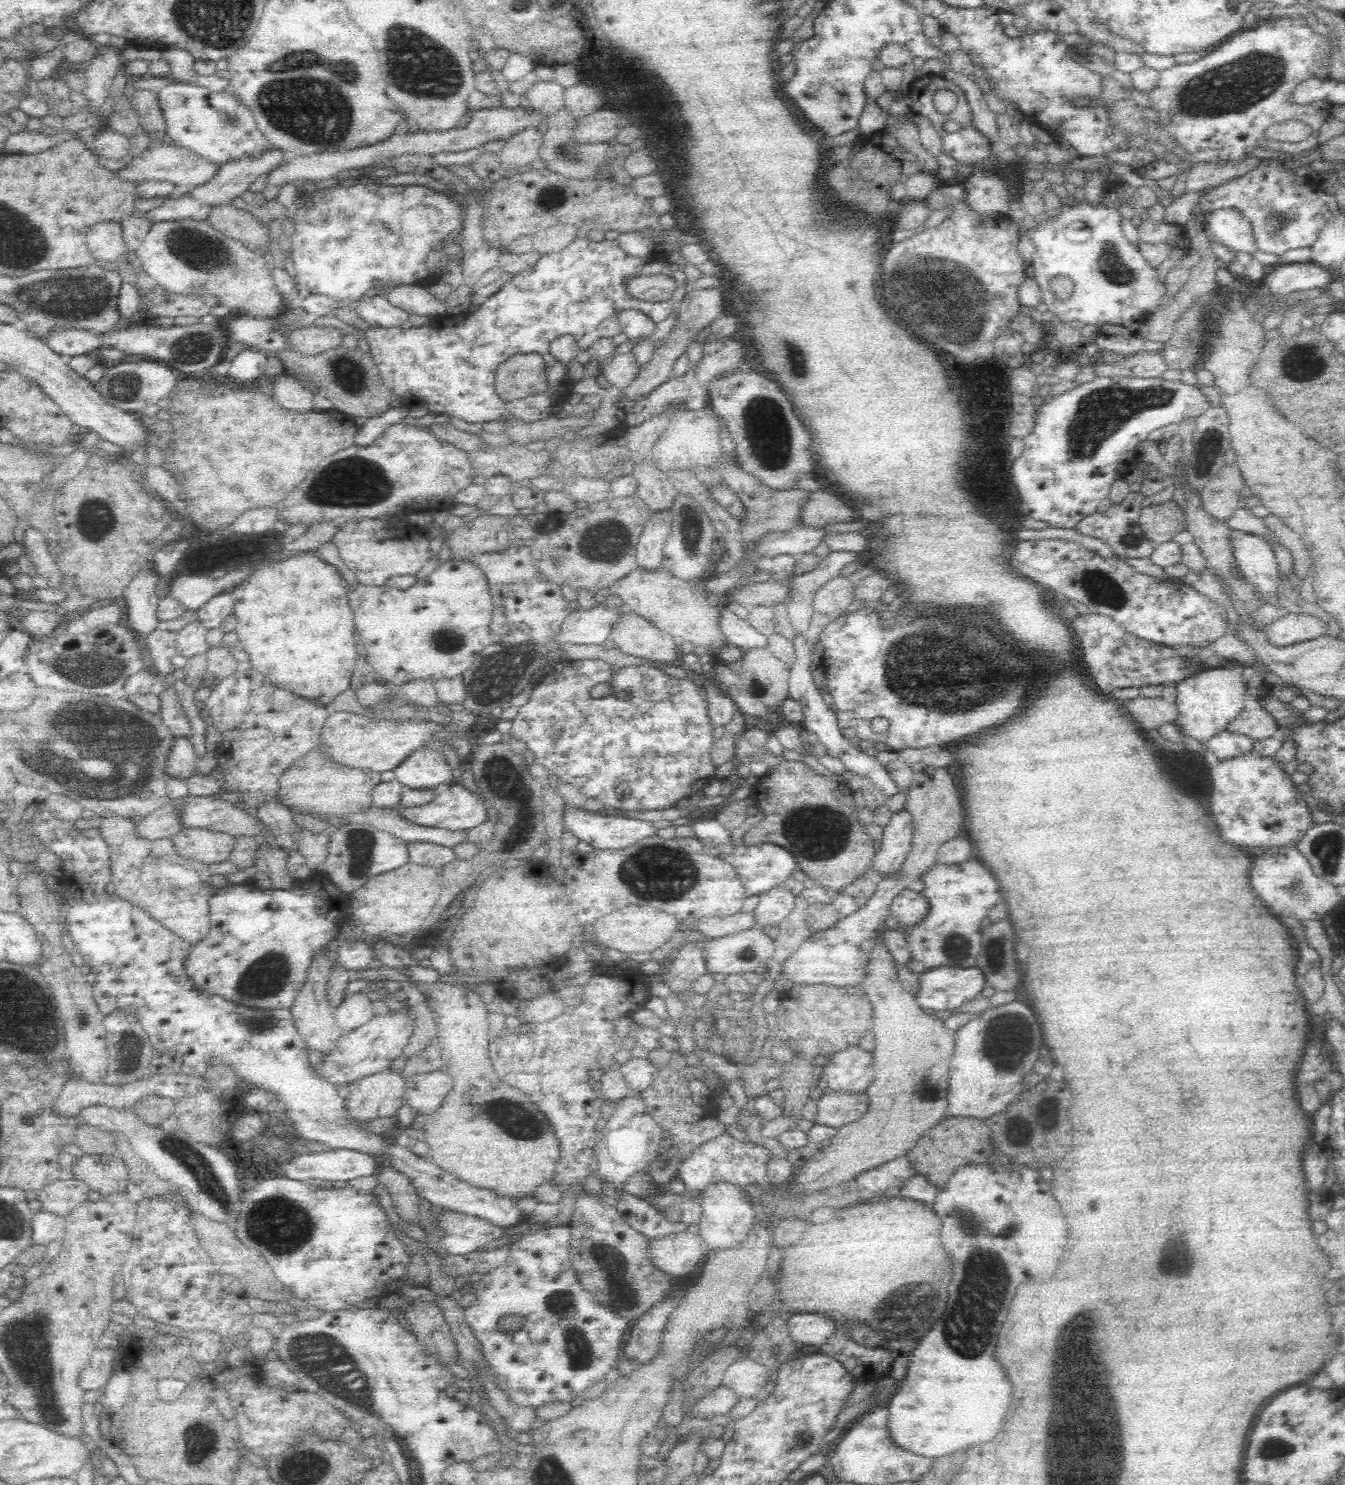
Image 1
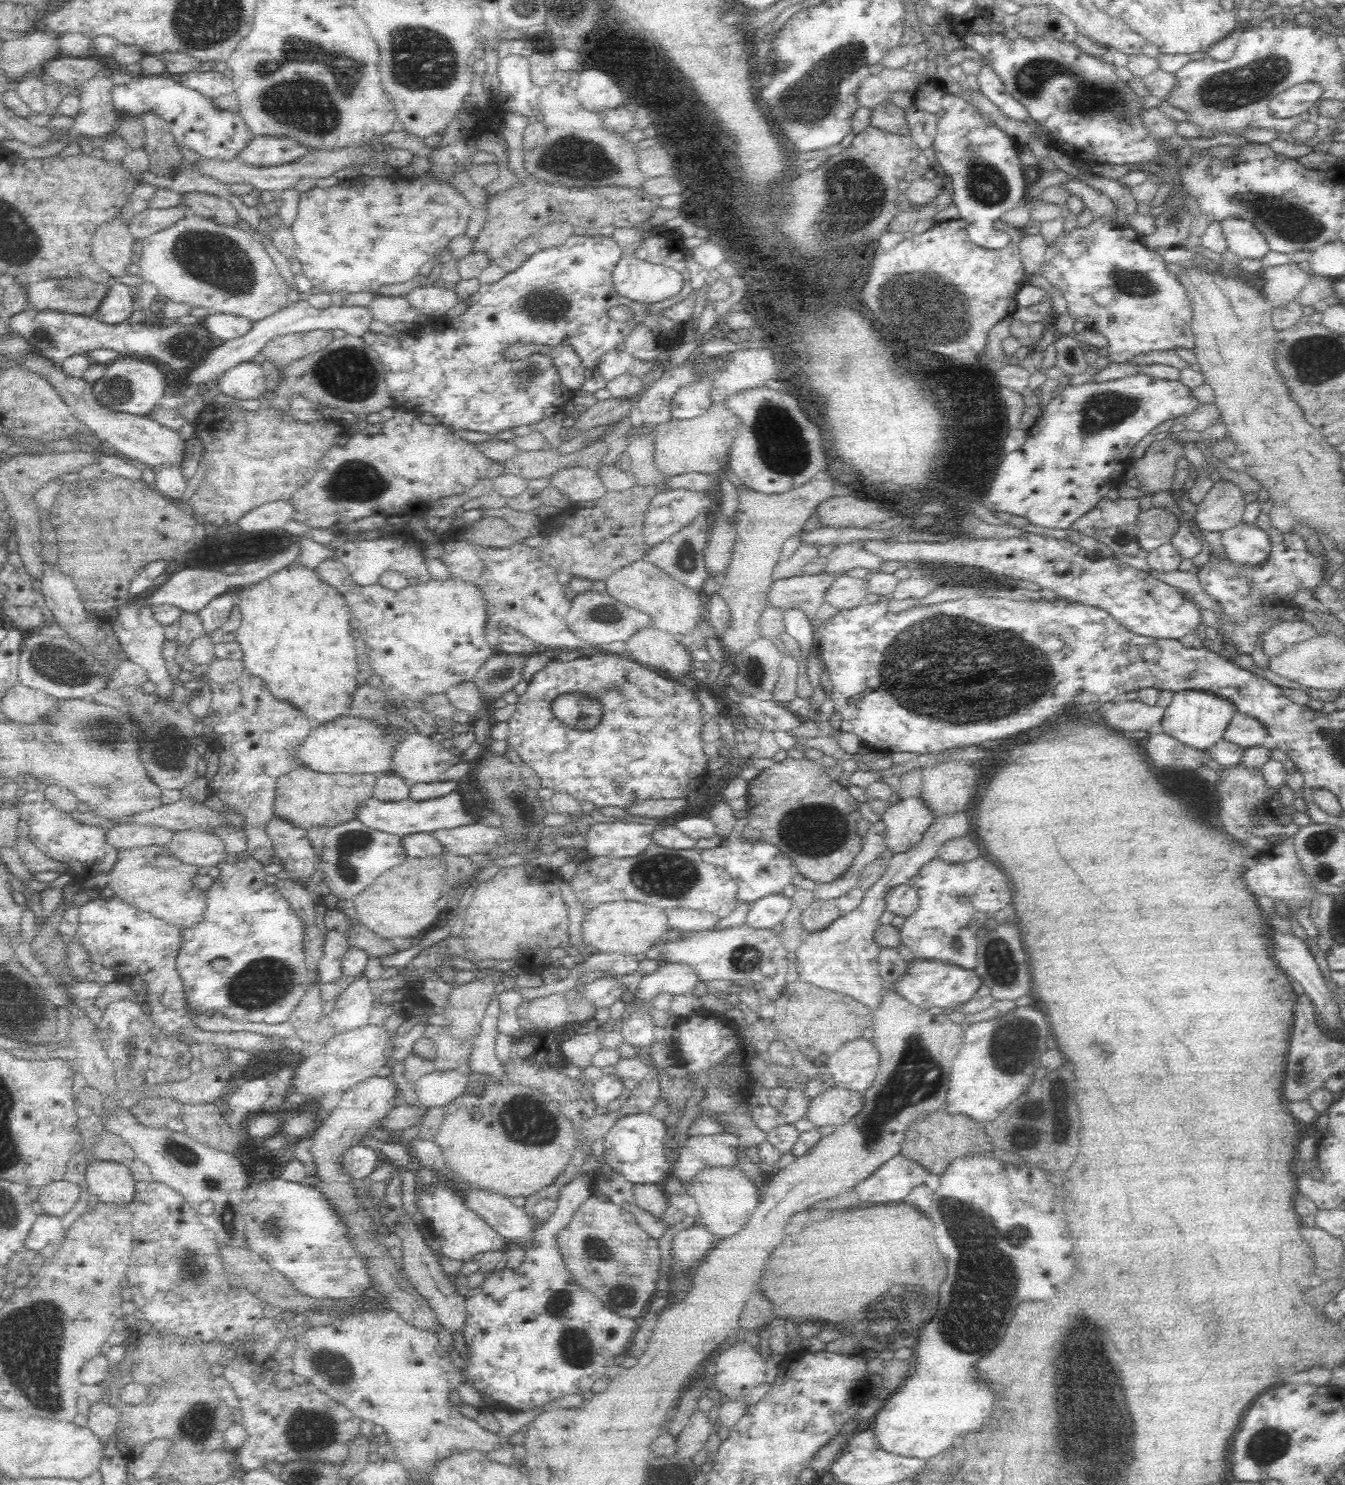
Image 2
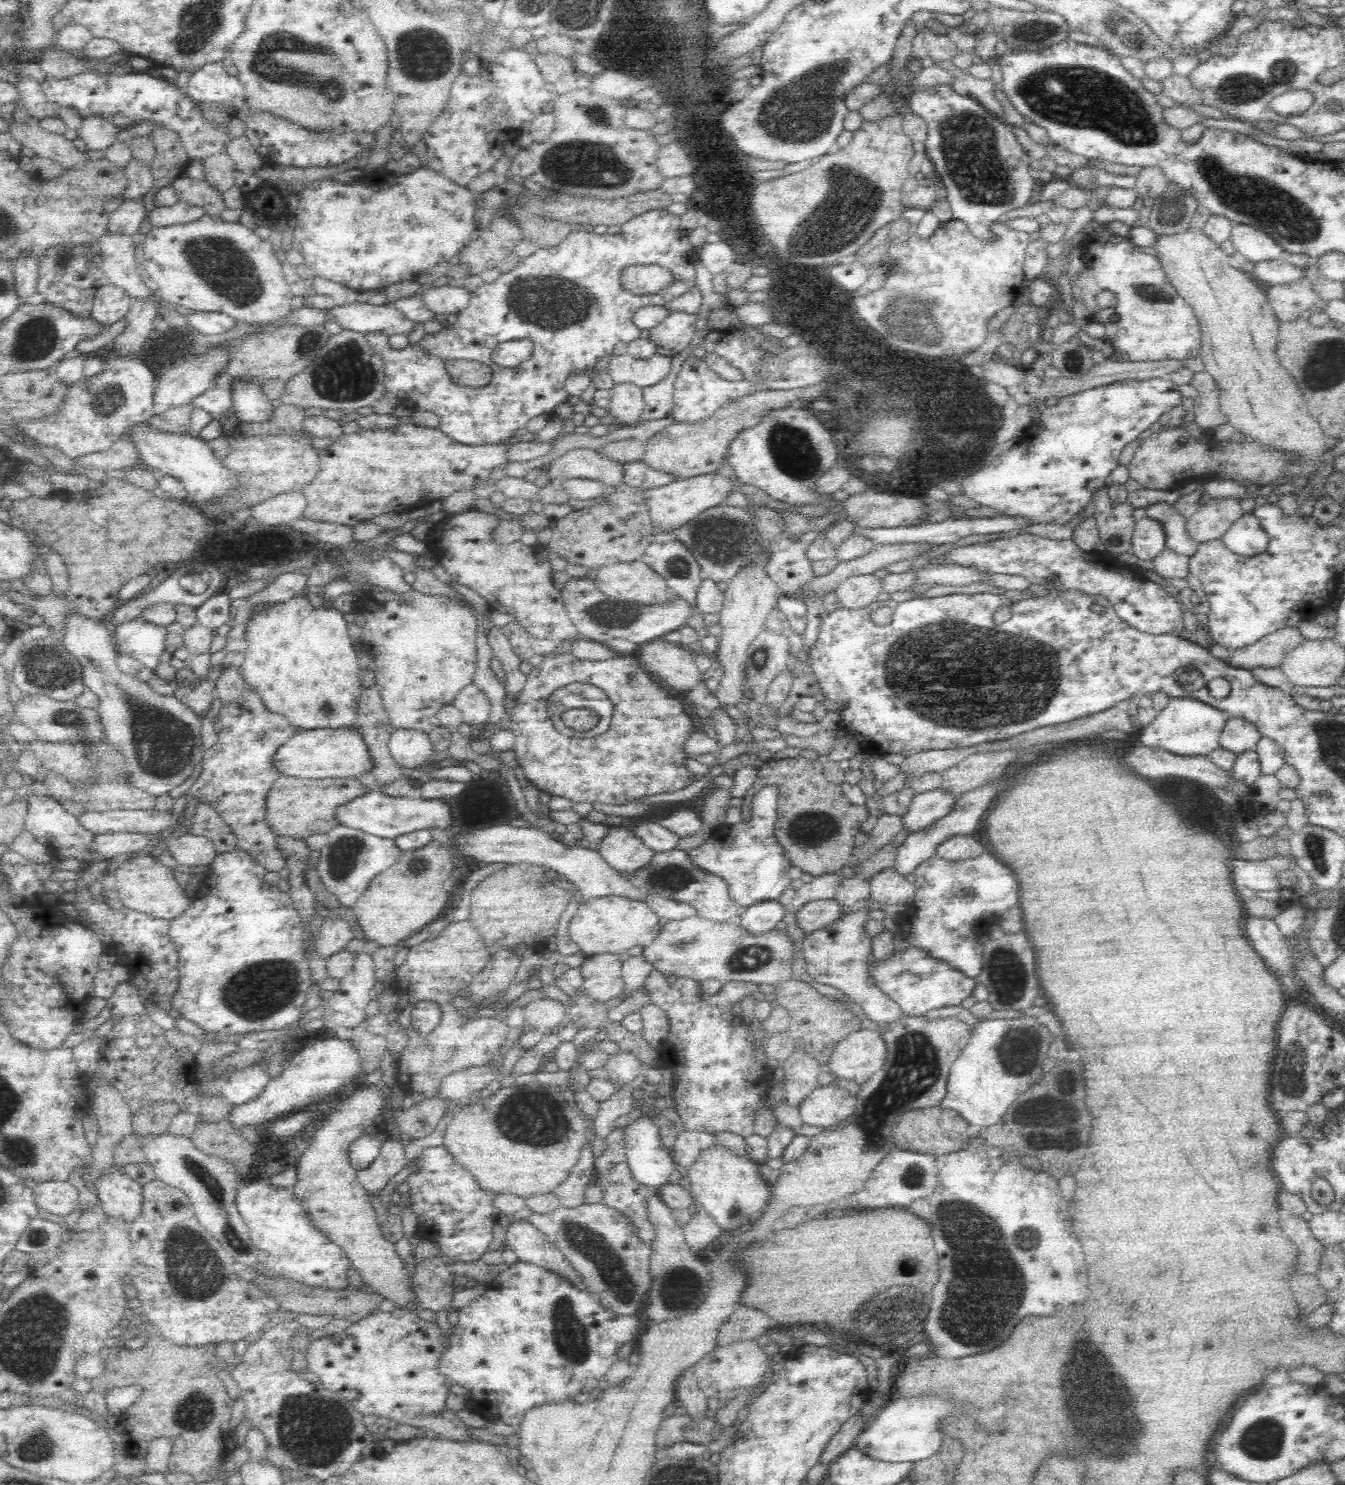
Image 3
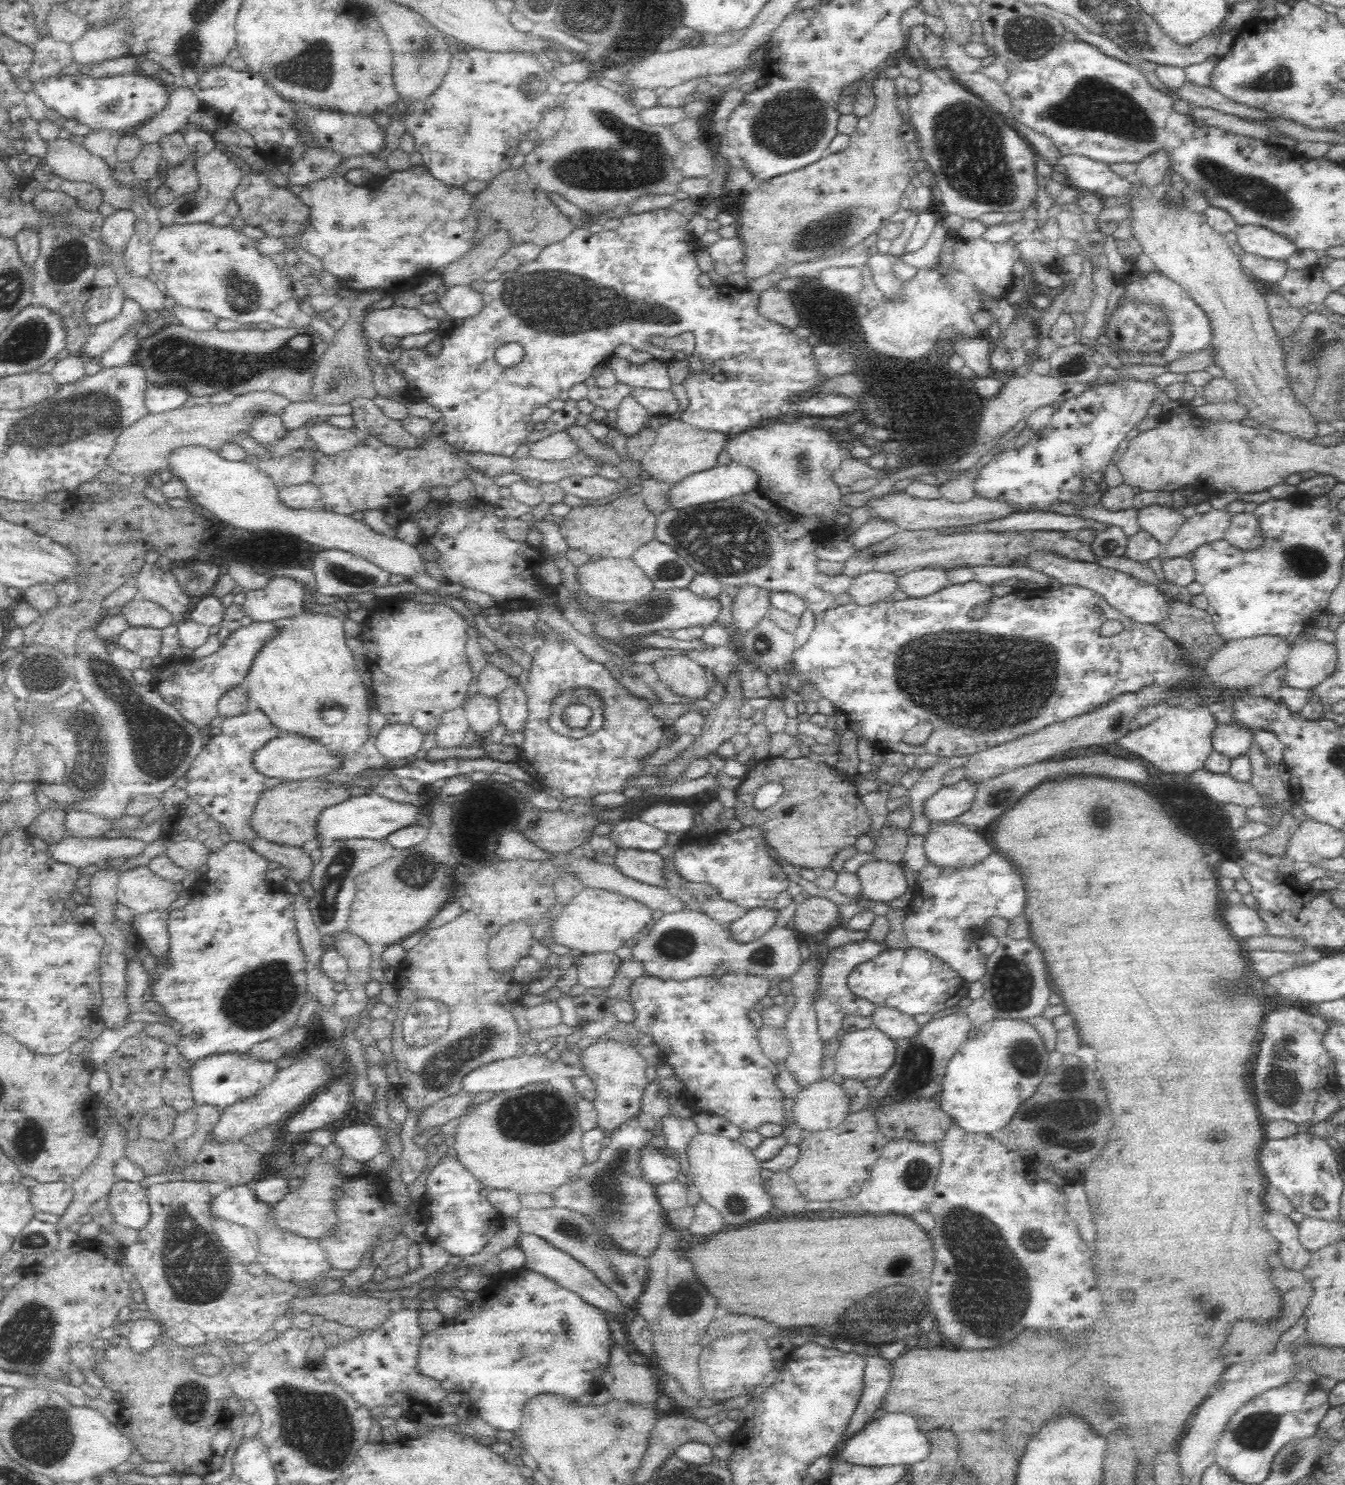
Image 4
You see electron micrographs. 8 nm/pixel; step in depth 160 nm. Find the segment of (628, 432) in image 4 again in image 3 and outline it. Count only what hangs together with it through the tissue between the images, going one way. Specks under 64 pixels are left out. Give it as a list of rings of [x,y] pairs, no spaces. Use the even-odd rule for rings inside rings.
[[[624,382],[614,384],[609,389],[612,394],[609,409],[615,420],[622,423],[638,422],[644,405],[643,388],[640,385]]]

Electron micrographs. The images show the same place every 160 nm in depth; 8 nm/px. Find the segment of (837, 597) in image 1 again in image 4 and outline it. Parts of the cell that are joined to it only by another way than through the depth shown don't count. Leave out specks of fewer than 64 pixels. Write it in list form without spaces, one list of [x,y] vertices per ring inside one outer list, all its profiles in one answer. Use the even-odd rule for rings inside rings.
[[[864,573],[851,579],[846,593],[850,602],[861,607],[868,606],[891,595],[897,589],[896,580],[898,577],[892,573]]]

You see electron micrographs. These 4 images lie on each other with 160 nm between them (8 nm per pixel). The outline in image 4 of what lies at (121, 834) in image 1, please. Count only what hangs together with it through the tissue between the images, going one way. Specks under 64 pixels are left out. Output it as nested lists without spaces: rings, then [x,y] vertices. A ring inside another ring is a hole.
[[[139,865],[128,869],[119,876],[116,889],[117,902],[127,908],[129,913],[138,915],[152,911],[172,911],[171,906],[180,896],[182,884],[177,884],[154,875],[149,865]]]

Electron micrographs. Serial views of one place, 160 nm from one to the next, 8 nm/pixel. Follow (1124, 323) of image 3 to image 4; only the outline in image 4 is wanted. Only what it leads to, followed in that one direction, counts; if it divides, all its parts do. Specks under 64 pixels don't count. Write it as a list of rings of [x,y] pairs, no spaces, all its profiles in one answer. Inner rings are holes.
[[[1131,257],[1124,262],[1124,270],[1120,274],[1114,274],[1117,285],[1124,287],[1124,294],[1118,300],[1118,307],[1122,308],[1124,304],[1130,302],[1142,302],[1151,306],[1160,306],[1162,316],[1169,325],[1169,342],[1156,350],[1166,361],[1178,360],[1187,354],[1195,353],[1210,347],[1211,327],[1210,322],[1204,313],[1192,301],[1192,298],[1186,294],[1178,284],[1170,281],[1168,277],[1163,276],[1160,272],[1142,271],[1136,266],[1136,257]]]

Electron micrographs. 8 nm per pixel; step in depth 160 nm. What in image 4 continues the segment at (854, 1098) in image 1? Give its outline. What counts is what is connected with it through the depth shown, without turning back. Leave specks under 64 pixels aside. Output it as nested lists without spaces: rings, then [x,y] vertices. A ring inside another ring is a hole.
[[[837,1078],[823,1079],[804,1087],[794,1098],[793,1119],[815,1133],[834,1129],[846,1120],[850,1098]]]

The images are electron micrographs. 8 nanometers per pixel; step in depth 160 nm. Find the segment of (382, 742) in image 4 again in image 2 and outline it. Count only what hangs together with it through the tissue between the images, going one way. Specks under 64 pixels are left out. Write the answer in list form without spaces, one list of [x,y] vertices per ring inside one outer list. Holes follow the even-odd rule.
[[[419,733],[406,736],[393,761],[396,768],[392,773],[402,778],[408,787],[440,782],[446,770],[461,762],[449,750],[449,745],[433,742],[428,735]]]

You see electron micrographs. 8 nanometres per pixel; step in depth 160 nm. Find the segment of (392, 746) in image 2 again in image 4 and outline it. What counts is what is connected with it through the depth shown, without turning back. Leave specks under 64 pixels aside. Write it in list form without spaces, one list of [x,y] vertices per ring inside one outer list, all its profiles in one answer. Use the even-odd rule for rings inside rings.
[[[285,733],[280,738],[274,738],[272,742],[268,742],[262,750],[258,750],[254,758],[254,767],[266,778],[276,778],[281,782],[306,781],[336,774],[343,766],[344,758],[346,757],[330,753],[326,746],[308,736]]]

